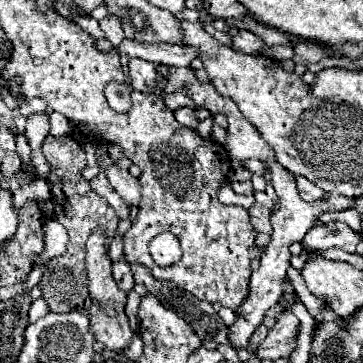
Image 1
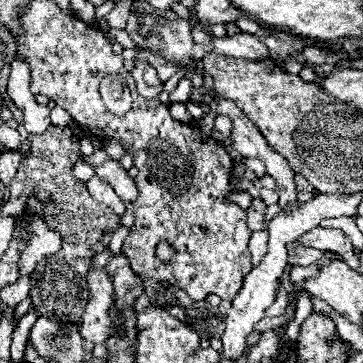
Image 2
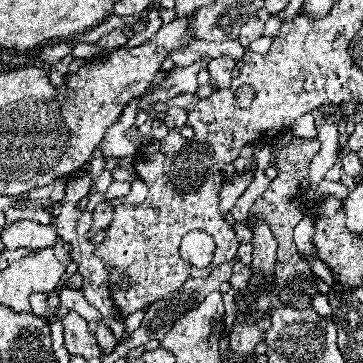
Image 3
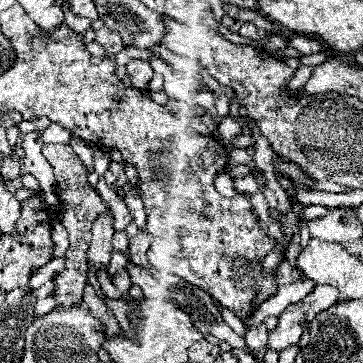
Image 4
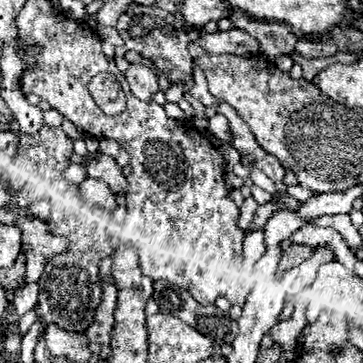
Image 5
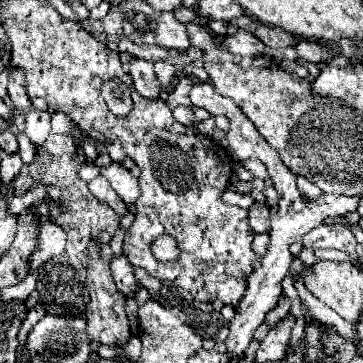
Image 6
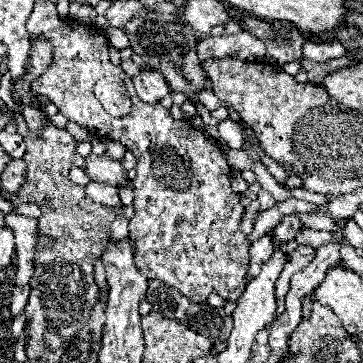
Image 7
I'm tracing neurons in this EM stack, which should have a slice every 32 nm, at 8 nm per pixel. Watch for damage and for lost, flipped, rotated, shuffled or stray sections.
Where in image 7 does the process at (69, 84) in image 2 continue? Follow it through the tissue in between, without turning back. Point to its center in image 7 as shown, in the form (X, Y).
(186, 229)

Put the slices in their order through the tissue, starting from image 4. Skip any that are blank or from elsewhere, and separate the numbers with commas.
4, 3, 1, 6, 2, 5, 7

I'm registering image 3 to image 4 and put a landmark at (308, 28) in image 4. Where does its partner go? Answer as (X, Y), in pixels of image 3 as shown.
(55, 34)

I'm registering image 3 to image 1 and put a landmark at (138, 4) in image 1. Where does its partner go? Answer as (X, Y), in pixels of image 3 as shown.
(224, 4)

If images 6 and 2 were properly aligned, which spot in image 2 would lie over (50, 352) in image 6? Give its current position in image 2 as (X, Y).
(46, 352)

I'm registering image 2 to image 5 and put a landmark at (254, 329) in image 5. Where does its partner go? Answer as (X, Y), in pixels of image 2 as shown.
(244, 322)

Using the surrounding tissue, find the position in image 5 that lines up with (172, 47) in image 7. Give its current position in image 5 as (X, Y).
(165, 44)

